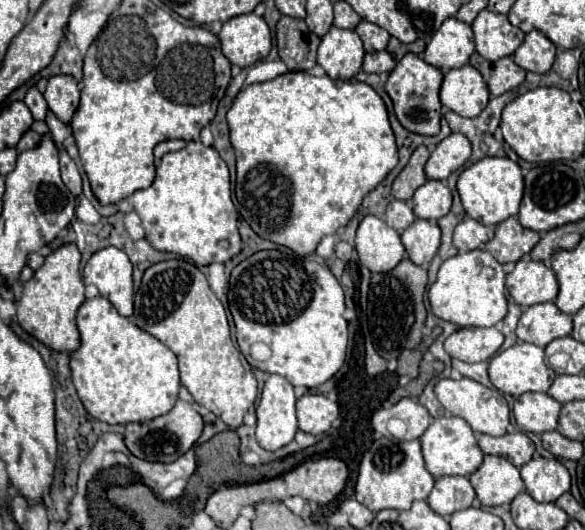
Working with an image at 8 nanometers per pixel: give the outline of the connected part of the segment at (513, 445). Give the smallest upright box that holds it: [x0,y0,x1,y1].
[478,431,534,467]

